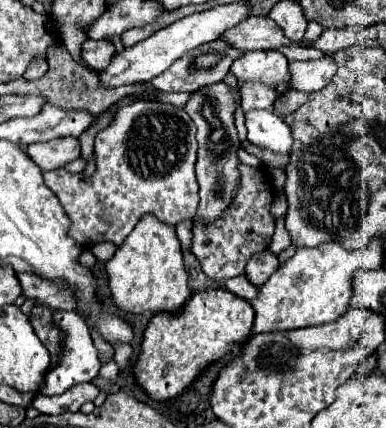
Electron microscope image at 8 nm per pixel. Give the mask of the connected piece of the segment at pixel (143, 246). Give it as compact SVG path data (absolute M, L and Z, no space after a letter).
M151 213L139 219L125 243L117 247L115 255L105 263L105 269L115 305L129 313L175 313L177 305L183 305L191 297L189 275L183 267L183 253L175 227L159 221Z

